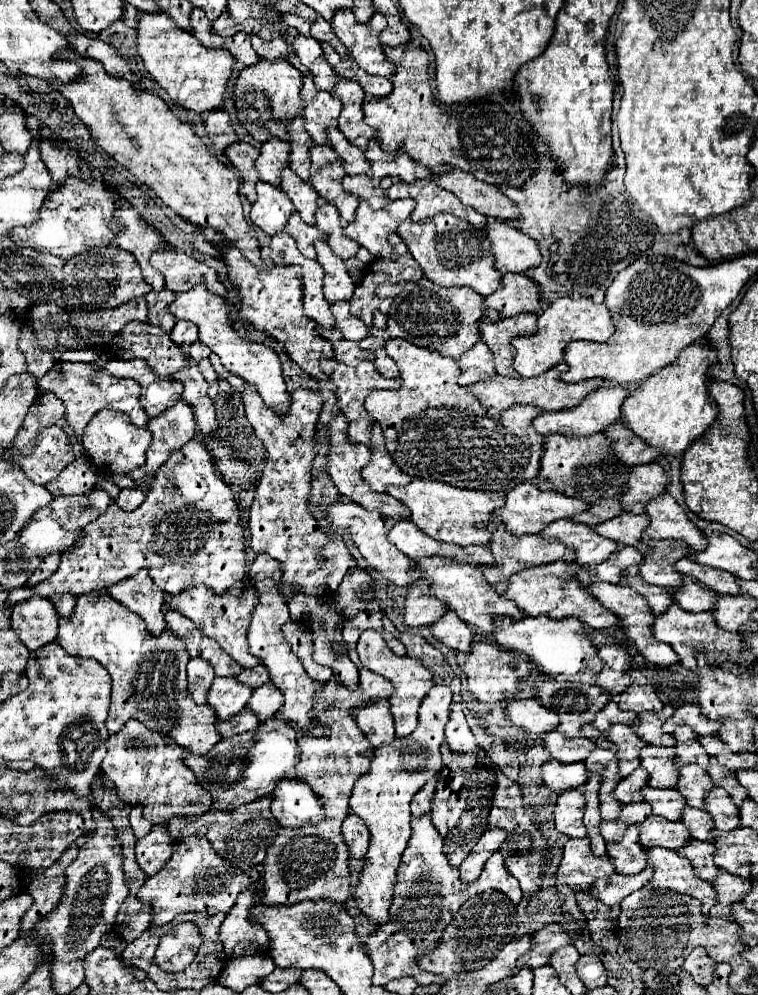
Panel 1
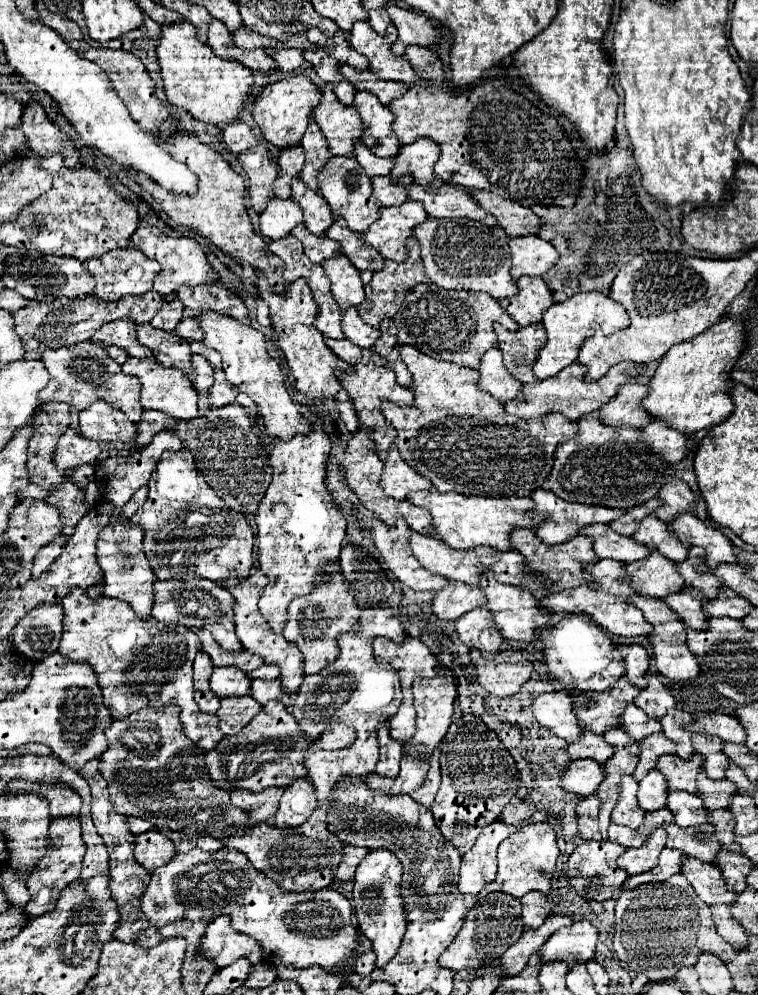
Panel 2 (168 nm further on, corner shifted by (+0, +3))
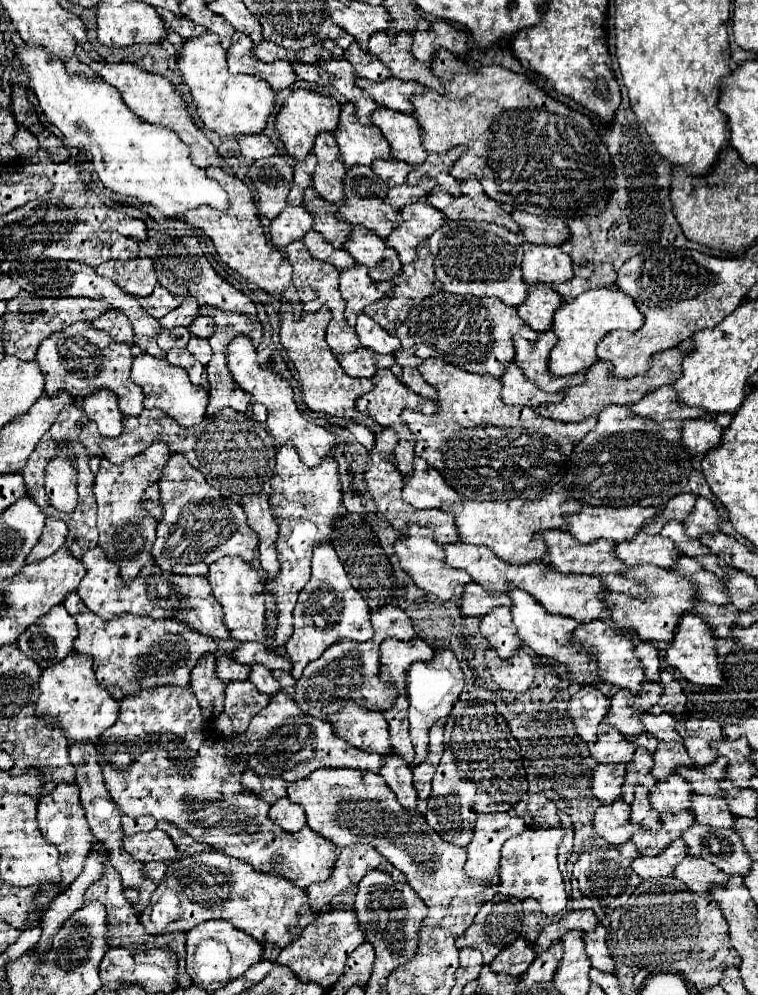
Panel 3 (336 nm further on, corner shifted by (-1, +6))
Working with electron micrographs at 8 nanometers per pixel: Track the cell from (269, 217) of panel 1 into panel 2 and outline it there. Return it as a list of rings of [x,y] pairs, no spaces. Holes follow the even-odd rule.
[[[273,196],[267,200],[265,210],[259,214],[259,230],[263,236],[271,240],[285,238],[301,222],[303,222],[301,208],[291,198],[281,200]]]

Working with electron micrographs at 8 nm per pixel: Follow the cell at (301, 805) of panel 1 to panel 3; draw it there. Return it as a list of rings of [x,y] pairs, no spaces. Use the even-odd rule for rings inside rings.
[[[288,797],[278,799],[270,807],[270,819],[278,823],[286,833],[298,833],[298,829],[306,827],[306,813],[300,805],[288,801]]]

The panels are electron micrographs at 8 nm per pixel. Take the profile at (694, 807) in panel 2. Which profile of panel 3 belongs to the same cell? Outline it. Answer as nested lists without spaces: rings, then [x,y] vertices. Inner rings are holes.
[[[692,795],[692,811],[696,815],[696,823],[710,827],[734,827],[734,815],[728,809],[726,799],[708,797],[708,795]]]

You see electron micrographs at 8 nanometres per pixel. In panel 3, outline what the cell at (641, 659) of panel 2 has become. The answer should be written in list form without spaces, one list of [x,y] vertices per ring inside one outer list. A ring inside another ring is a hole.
[[[638,643],[636,653],[638,653],[638,659],[642,661],[642,667],[644,667],[648,681],[660,681],[662,665],[660,665],[658,649],[652,643]]]

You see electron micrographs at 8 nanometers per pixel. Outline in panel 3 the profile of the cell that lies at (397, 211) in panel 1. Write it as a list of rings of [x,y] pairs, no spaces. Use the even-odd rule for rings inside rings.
[[[426,201],[406,205],[406,209],[400,213],[404,223],[394,229],[394,233],[386,239],[386,245],[394,247],[400,255],[402,265],[406,265],[418,257],[418,245],[446,223],[446,215]]]

